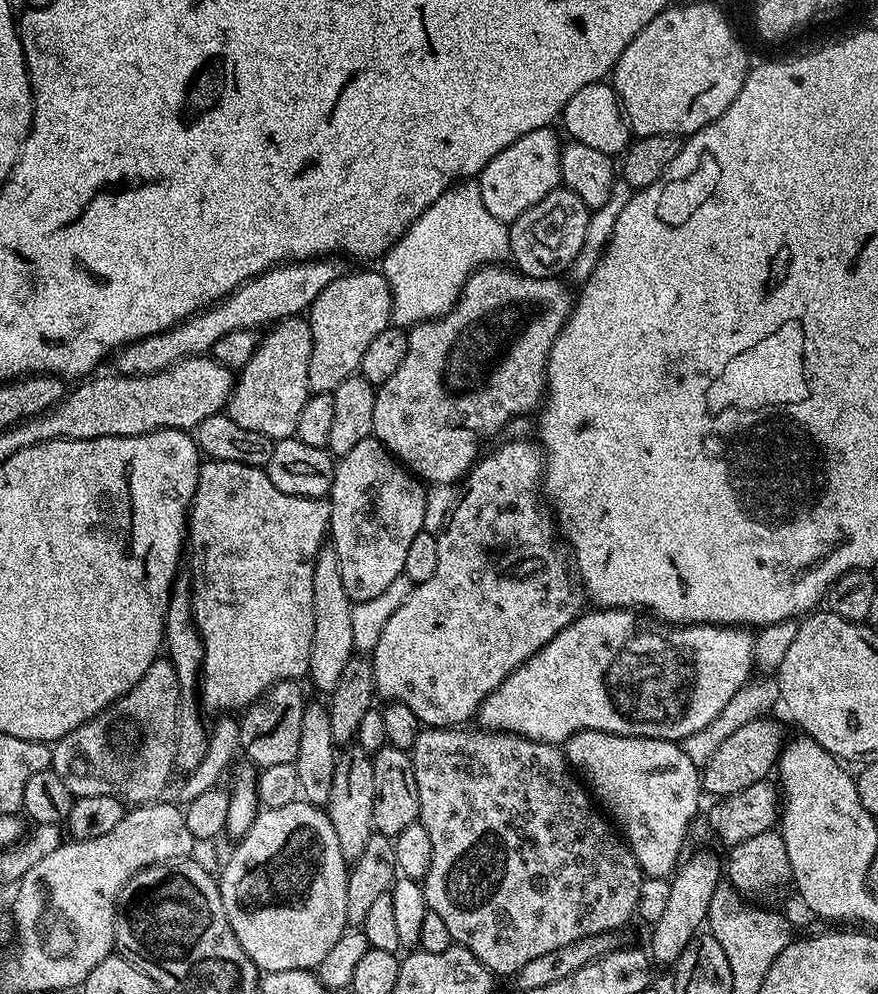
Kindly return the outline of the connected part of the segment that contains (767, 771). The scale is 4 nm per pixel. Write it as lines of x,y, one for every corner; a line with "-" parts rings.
761,718
747,722
718,750
702,768
702,788
712,798
723,798
738,794
738,790
746,790
746,786
754,786
754,782
769,779
777,767
780,753
784,751
786,735
784,728
773,718

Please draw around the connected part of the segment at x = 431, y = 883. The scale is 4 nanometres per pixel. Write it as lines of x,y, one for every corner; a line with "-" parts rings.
460,726
425,727
418,734
418,742
414,742
410,750
414,778
417,780
418,802
421,803
419,823
424,824
430,834
430,870
422,881
429,912
438,914
450,930
453,941
470,950
470,954
474,954
474,958
478,958
478,962
482,962
482,966
486,966
497,977
511,977
522,970
526,962
547,954
549,950
558,950
558,946
570,946
570,942
578,942
587,936
600,936
604,932
615,933
620,930
616,928
622,927
631,918
640,900
642,873
632,849
610,823
609,817
598,811
589,789
578,779
567,756
557,745
543,744
541,740
531,740
515,732
464,731
468,730

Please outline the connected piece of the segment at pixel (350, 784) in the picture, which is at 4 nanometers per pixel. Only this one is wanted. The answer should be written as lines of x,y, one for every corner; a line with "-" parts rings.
348,746
337,755
334,770
334,786
330,788
330,798
326,811
338,834
338,847
345,860
351,862
366,850
366,842
374,835
374,766
373,757
359,746

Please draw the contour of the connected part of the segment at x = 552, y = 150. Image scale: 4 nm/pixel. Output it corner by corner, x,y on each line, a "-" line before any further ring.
555,127
530,130
530,134
522,134
518,142
506,146
481,170
478,183
482,190
482,203
494,218
511,222
517,220
530,206
542,202
546,194
561,187
560,150
562,140
556,137

